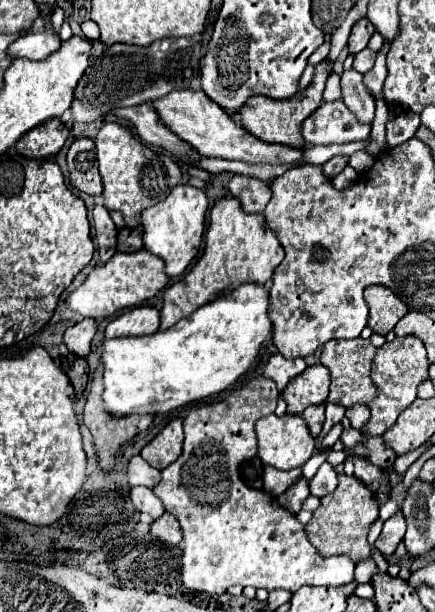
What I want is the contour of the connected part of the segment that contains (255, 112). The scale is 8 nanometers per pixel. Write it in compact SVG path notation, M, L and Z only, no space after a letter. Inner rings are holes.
M325 61L315 65L315 77L311 81L311 85L297 93L295 97L287 99L287 101L275 101L275 99L269 99L269 97L251 97L245 107L239 111L241 119L243 119L243 125L247 127L247 131L251 135L255 135L257 139L261 141L267 141L267 143L281 143L281 145L289 145L289 147L295 147L295 149L303 149L305 147L305 139L301 135L301 125L303 121L319 107L319 103L323 103L323 89L325 89L325 81L327 81L327 65Z

